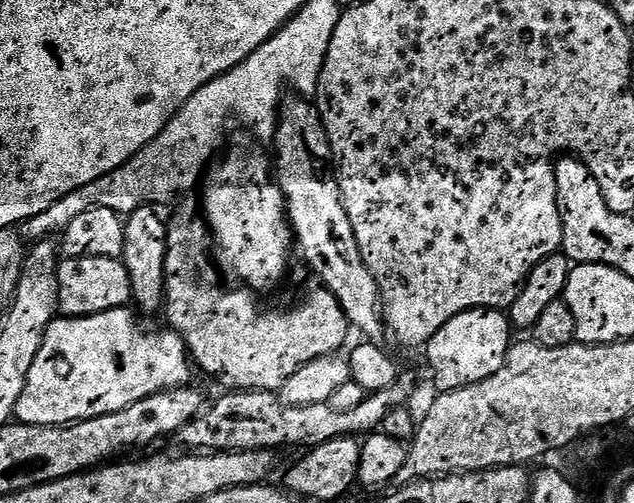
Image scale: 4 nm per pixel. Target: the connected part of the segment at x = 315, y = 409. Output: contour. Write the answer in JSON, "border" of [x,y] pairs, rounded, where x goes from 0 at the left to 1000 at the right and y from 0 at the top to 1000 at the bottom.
{"border":[[[632,742],[623,757],[620,757],[620,765],[614,765],[614,773],[601,773],[599,777],[587,777],[584,783],[574,791],[574,797],[569,805],[563,805],[557,813],[550,813],[549,817],[535,817],[530,809],[522,807],[521,801],[502,801],[500,805],[453,805],[448,793],[442,793],[438,783],[431,777],[366,777],[360,775],[356,781],[352,781],[352,787],[347,789],[345,795],[341,797],[339,803],[322,807],[320,815],[314,819],[312,825],[306,825],[298,839],[295,839],[285,855],[279,861],[279,875],[282,873],[284,891],[293,893],[301,901],[338,901],[342,897],[426,897],[429,901],[438,899],[438,889],[478,889],[472,893],[489,893],[498,889],[500,885],[506,885],[513,877],[525,877],[532,869],[544,869],[546,865],[557,865],[562,869],[571,867],[574,861],[590,859],[593,853],[603,851],[604,839],[607,837],[607,821],[614,821],[620,813],[626,813],[628,809],[647,803],[650,797],[648,783],[655,777],[655,753],[648,746],[642,746],[642,742]]]}

